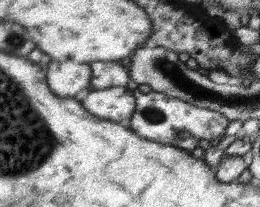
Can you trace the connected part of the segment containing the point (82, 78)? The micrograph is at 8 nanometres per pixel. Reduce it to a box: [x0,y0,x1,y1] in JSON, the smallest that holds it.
[47,59,91,97]

